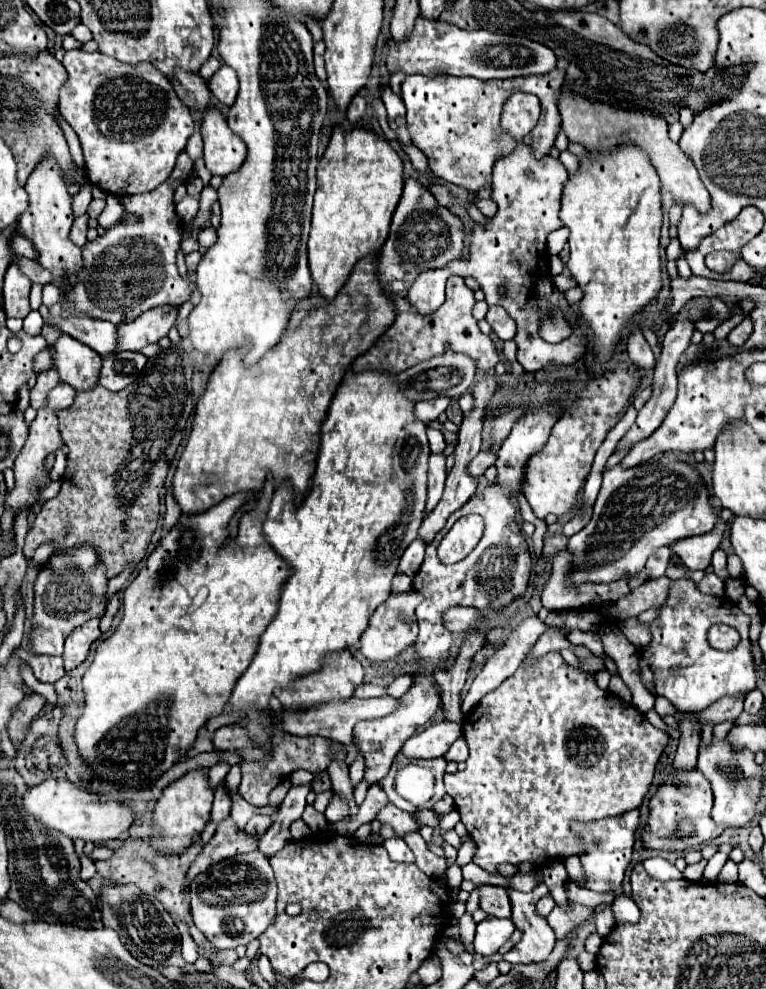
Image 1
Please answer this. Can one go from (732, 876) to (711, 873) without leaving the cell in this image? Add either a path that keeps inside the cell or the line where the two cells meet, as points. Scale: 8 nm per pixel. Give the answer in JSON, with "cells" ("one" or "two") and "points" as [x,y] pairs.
{"cells":"two","points":[[716,882],[718,874],[721,872],[721,869],[724,867],[724,864],[727,862],[728,857]]}

